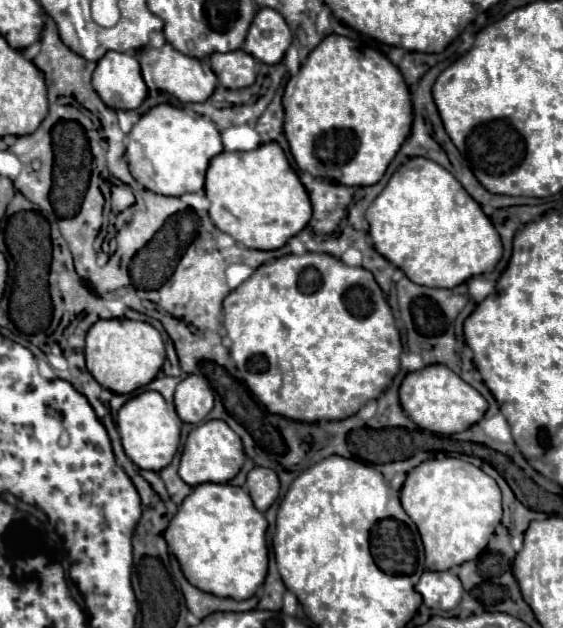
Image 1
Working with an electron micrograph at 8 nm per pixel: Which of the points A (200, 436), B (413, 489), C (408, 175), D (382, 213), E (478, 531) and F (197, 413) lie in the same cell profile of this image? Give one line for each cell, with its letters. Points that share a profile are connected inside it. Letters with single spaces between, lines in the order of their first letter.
A
B E
C D
F

